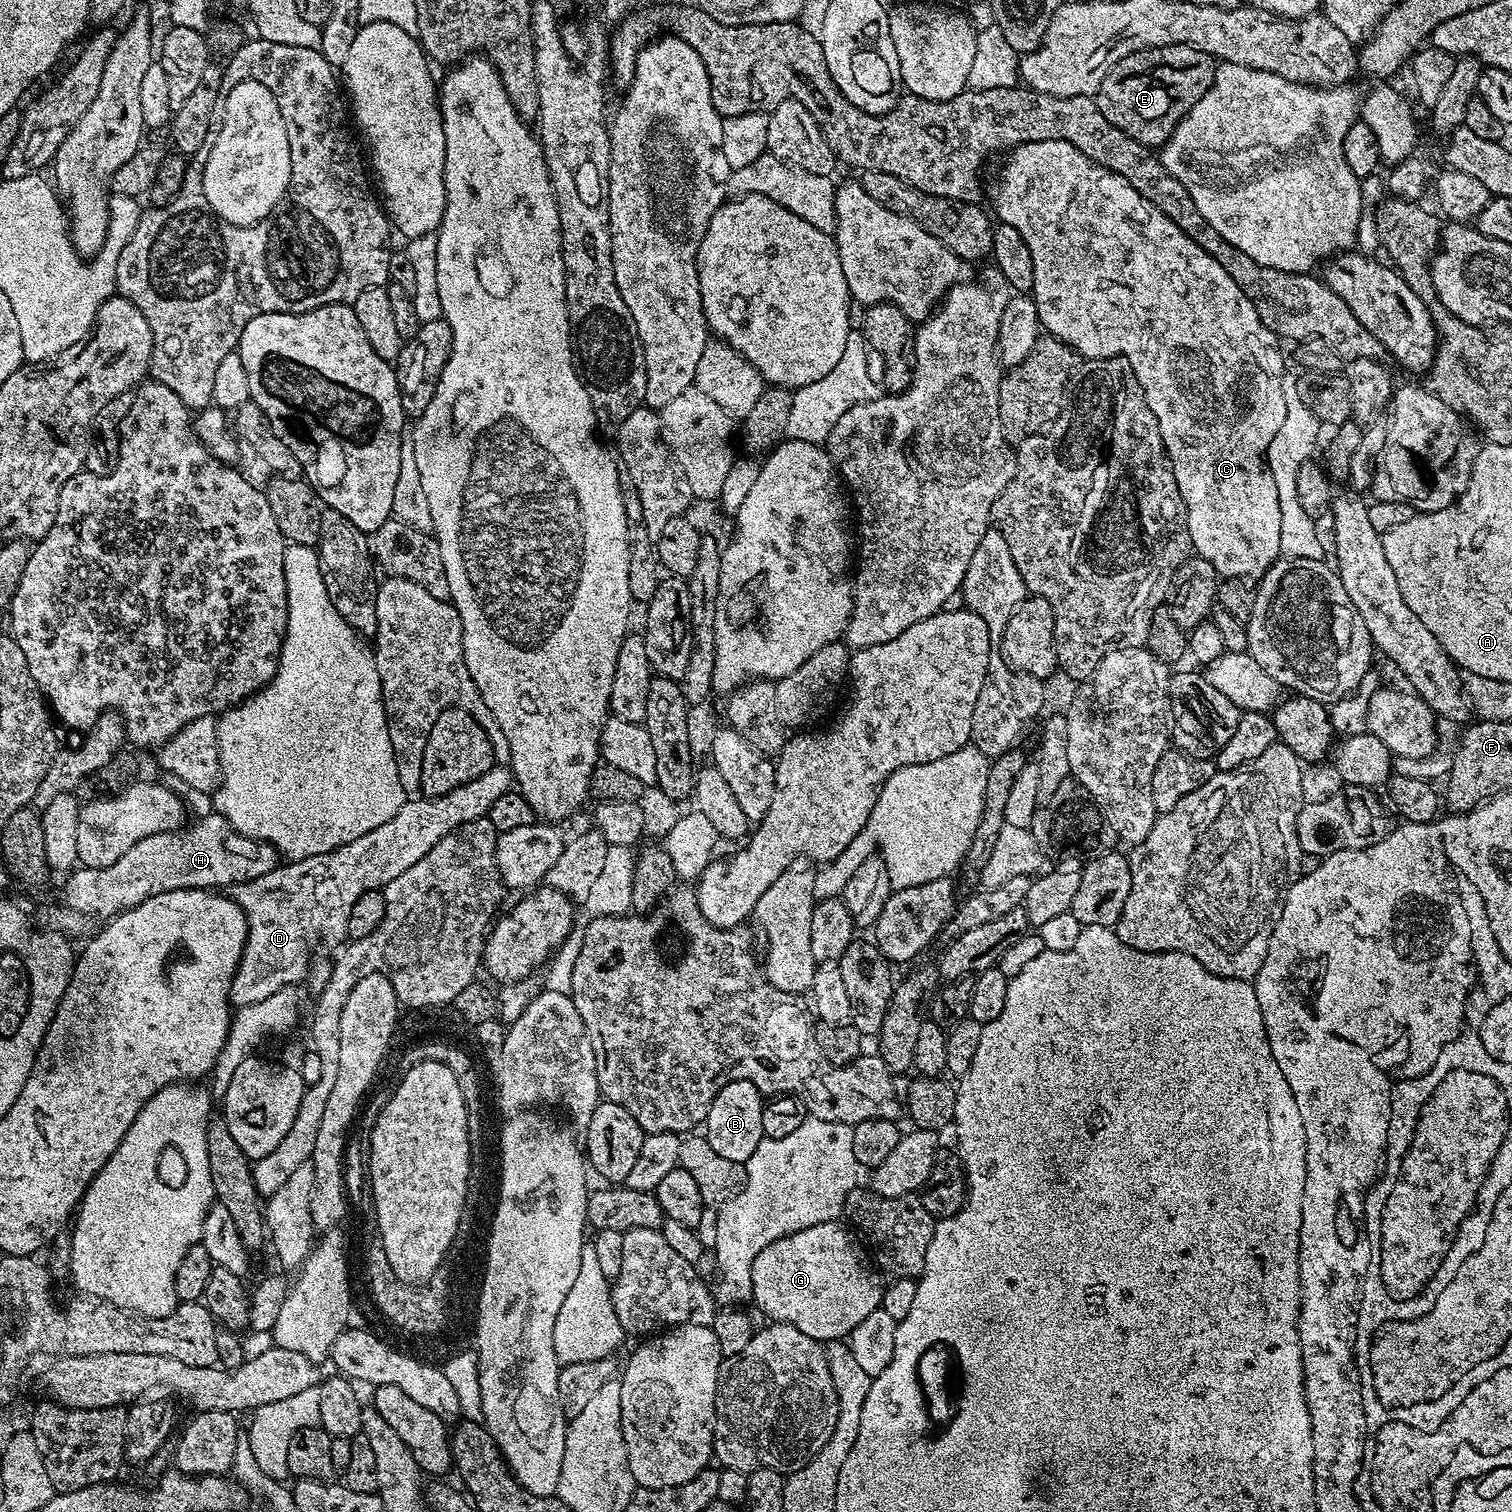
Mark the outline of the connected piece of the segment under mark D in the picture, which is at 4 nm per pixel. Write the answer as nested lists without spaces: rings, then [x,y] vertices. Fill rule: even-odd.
[[[493,766],[486,770],[474,782],[466,782],[448,794],[431,798],[408,798],[404,805],[390,818],[390,822],[382,822],[370,834],[362,834],[362,838],[354,838],[346,846],[338,846],[326,854],[314,854],[314,858],[302,858],[284,862],[270,874],[262,874],[262,878],[247,880],[241,884],[233,884],[230,895],[238,907],[244,912],[248,920],[248,940],[244,944],[244,953],[240,959],[238,970],[230,986],[230,1001],[236,1008],[250,1006],[254,1002],[262,1002],[262,998],[270,998],[270,994],[278,994],[278,990],[300,986],[307,981],[309,971],[314,963],[312,947],[319,942],[320,936],[328,936],[332,928],[345,923],[350,914],[350,906],[362,898],[362,894],[375,892],[397,878],[398,874],[405,873],[418,858],[426,858],[446,834],[455,832],[466,822],[485,819],[494,806],[497,798],[502,798],[513,787],[514,777],[507,767]]]

